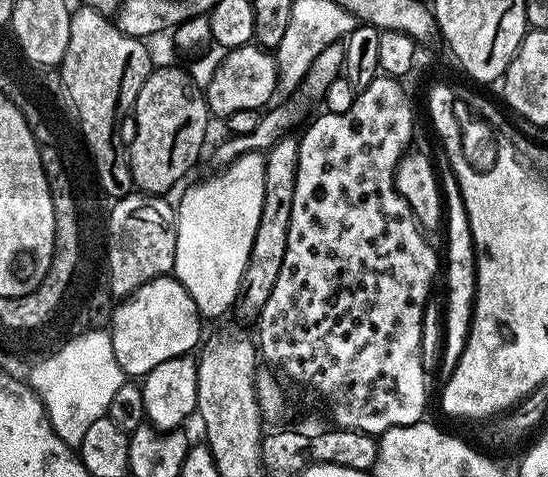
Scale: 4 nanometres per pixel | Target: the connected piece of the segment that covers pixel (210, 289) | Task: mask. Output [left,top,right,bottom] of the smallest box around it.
[172,152,265,317]

